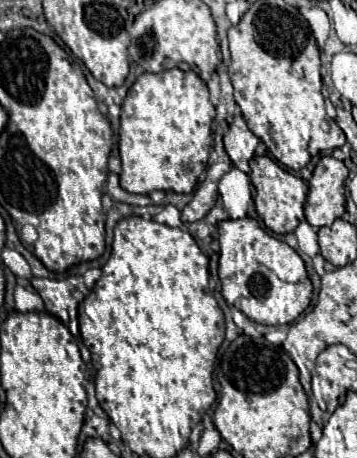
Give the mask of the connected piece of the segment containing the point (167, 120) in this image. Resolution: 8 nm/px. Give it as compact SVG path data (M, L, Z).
M164 70L160 74L144 72L128 90L122 102L120 114L120 186L134 194L150 194L152 190L172 190L180 194L190 194L198 184L200 174L208 166L208 156L212 150L212 120L216 116L214 106L208 100L208 86L200 80L194 70Z

